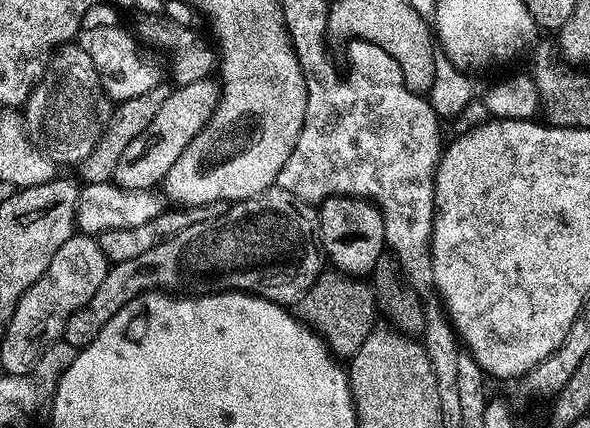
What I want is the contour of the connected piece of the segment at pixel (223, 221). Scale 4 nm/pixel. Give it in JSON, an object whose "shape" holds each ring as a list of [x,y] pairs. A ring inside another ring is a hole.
{"shape":[[[277,185],[258,193],[249,199],[242,199],[231,204],[232,215],[220,215],[211,223],[204,219],[201,223],[192,223],[181,229],[177,235],[161,238],[158,245],[146,249],[139,257],[131,261],[113,263],[106,273],[106,281],[98,285],[98,293],[86,301],[82,309],[78,309],[66,321],[62,339],[77,349],[90,345],[98,333],[134,297],[145,291],[161,293],[183,293],[188,297],[210,295],[225,291],[239,291],[245,295],[257,295],[271,303],[295,305],[302,296],[314,285],[322,270],[322,248],[318,242],[318,227],[308,216],[309,208],[301,200]]]}

